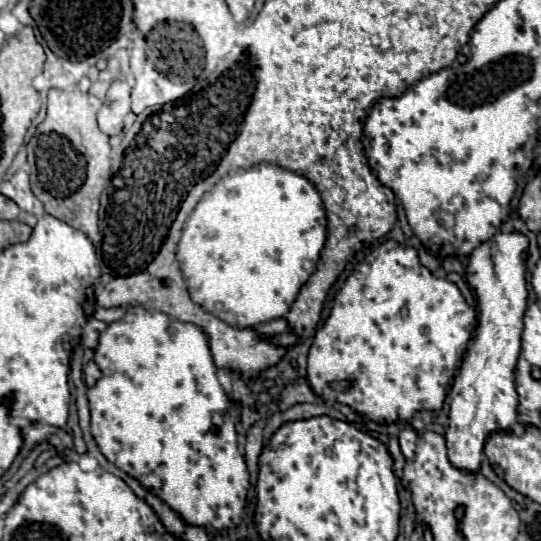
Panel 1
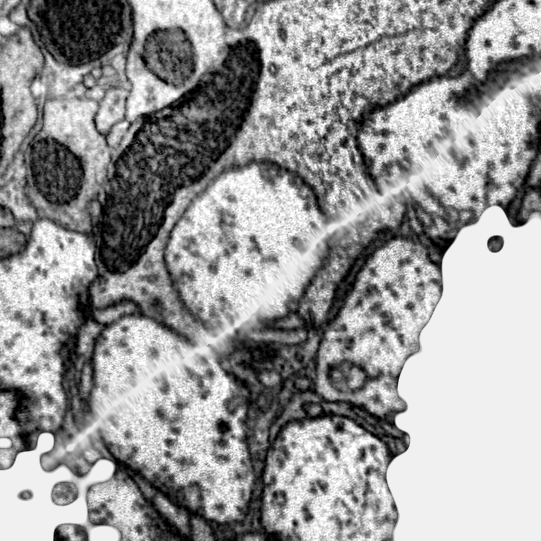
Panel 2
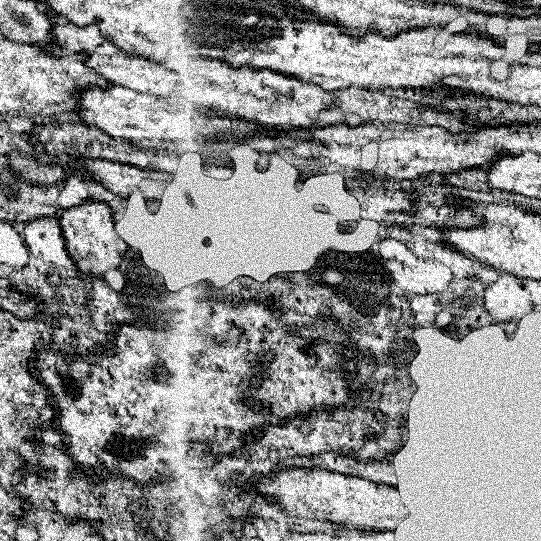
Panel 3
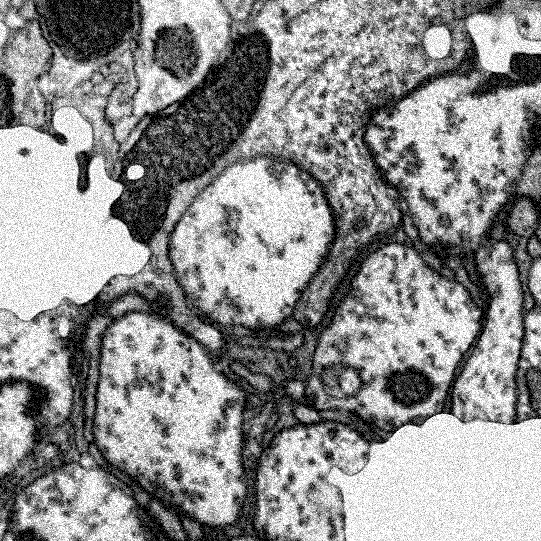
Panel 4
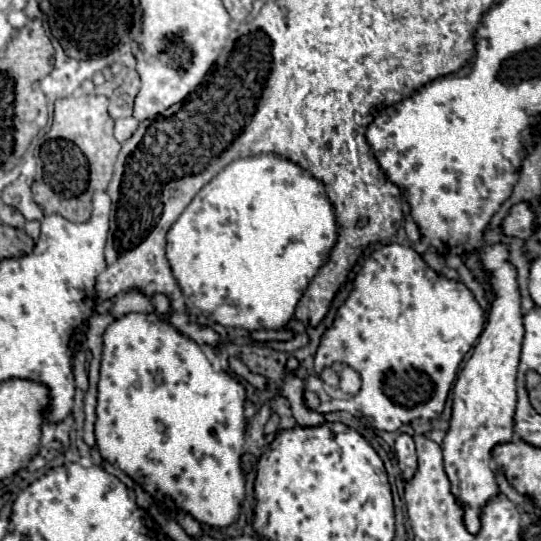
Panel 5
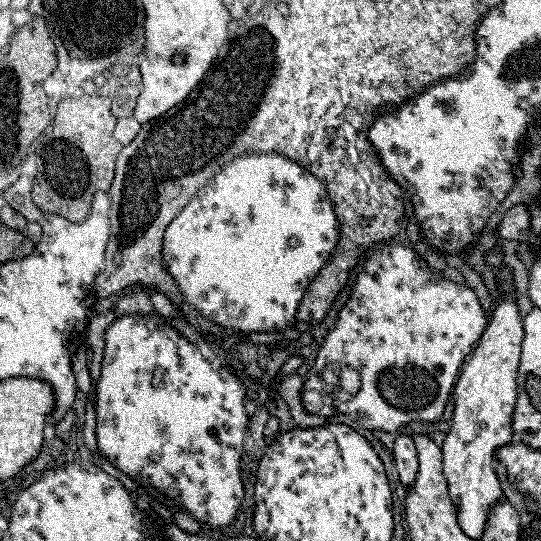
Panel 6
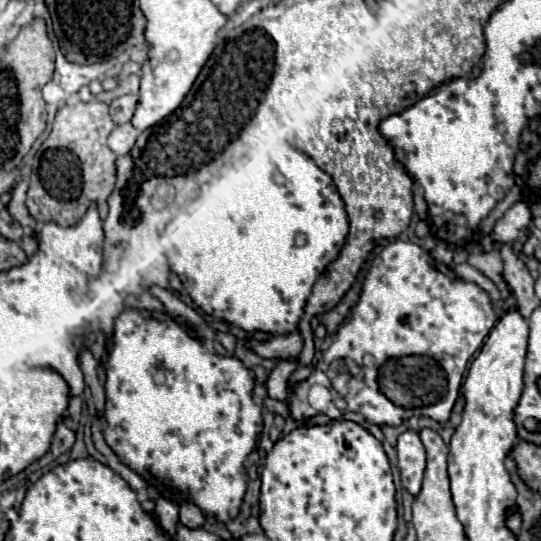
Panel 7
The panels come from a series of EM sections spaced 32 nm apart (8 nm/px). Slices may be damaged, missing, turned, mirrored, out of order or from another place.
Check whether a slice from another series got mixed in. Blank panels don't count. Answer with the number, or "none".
3

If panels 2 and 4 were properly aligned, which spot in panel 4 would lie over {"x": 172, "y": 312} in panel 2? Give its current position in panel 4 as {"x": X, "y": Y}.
{"x": 178, "y": 307}

